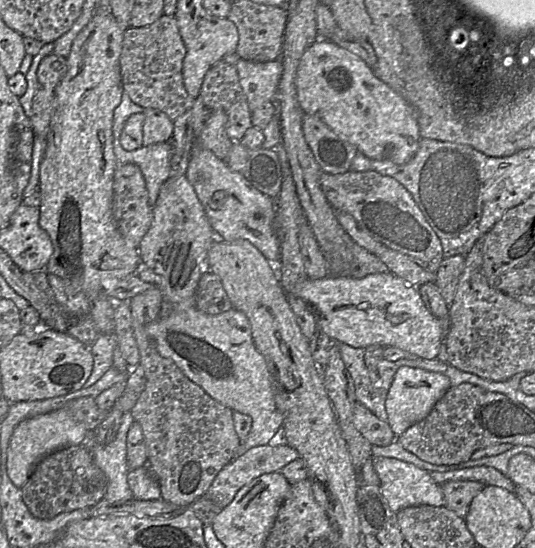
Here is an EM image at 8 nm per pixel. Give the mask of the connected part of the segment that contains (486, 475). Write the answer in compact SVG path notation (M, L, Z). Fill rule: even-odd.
M487 466L470 467L470 468L453 470L448 472L432 471L429 474L434 480L434 482L438 485L442 485L449 481L478 481L486 484L487 486L496 486L496 487L503 488L503 484L507 483L507 478L512 482L512 480L508 477L508 475L502 474L495 468L487 467Z

